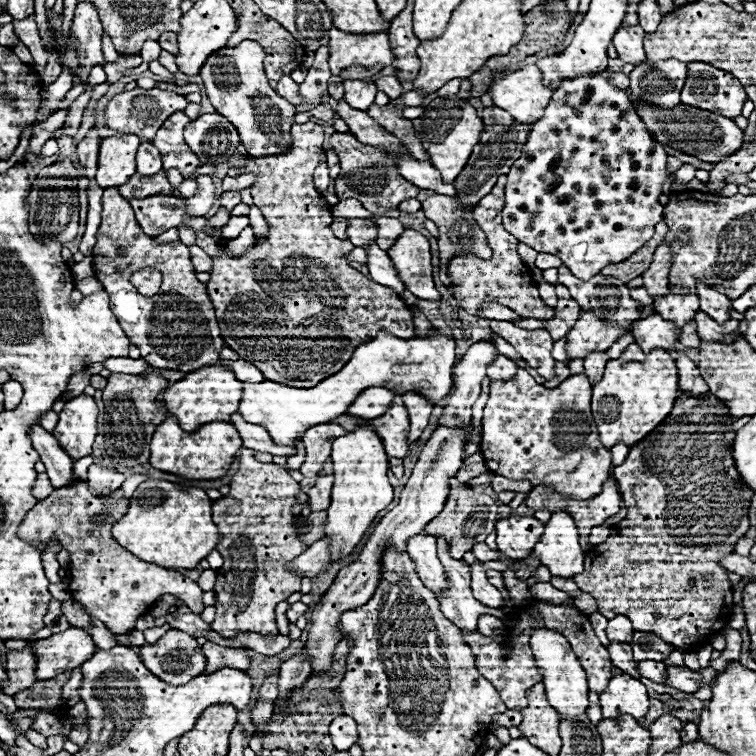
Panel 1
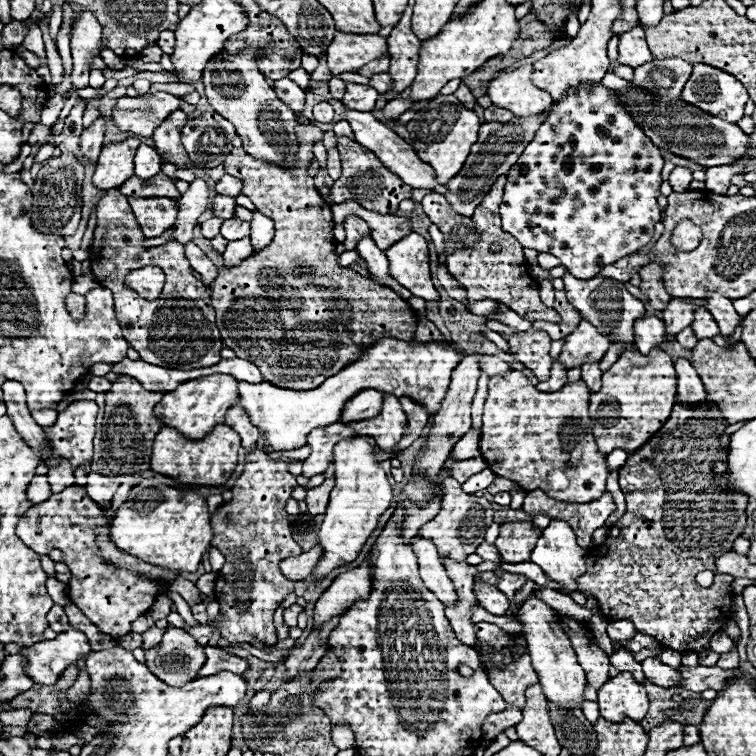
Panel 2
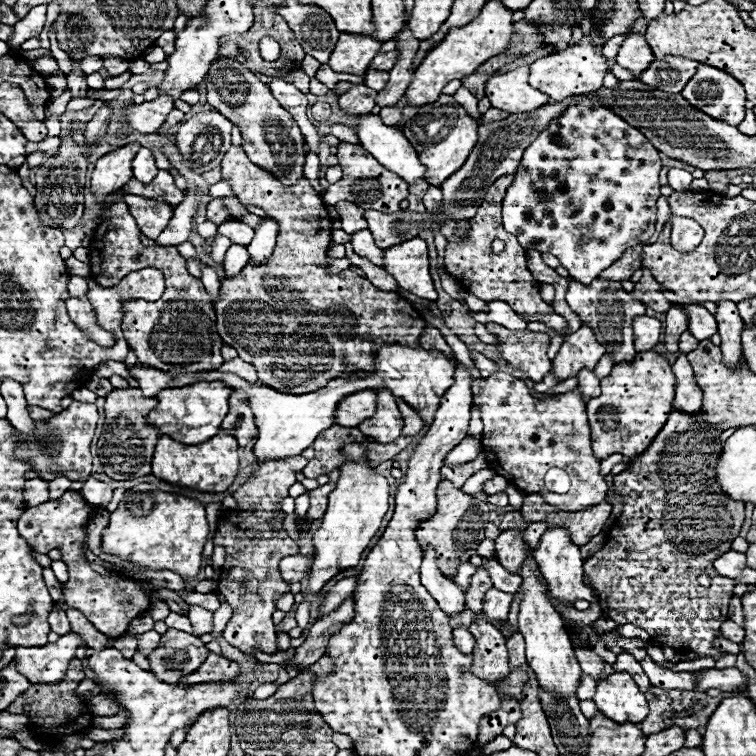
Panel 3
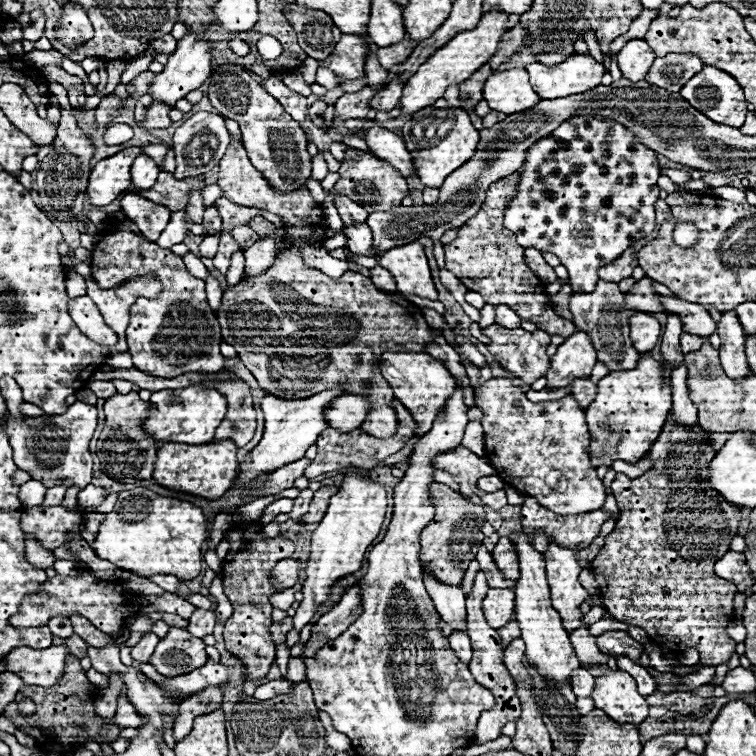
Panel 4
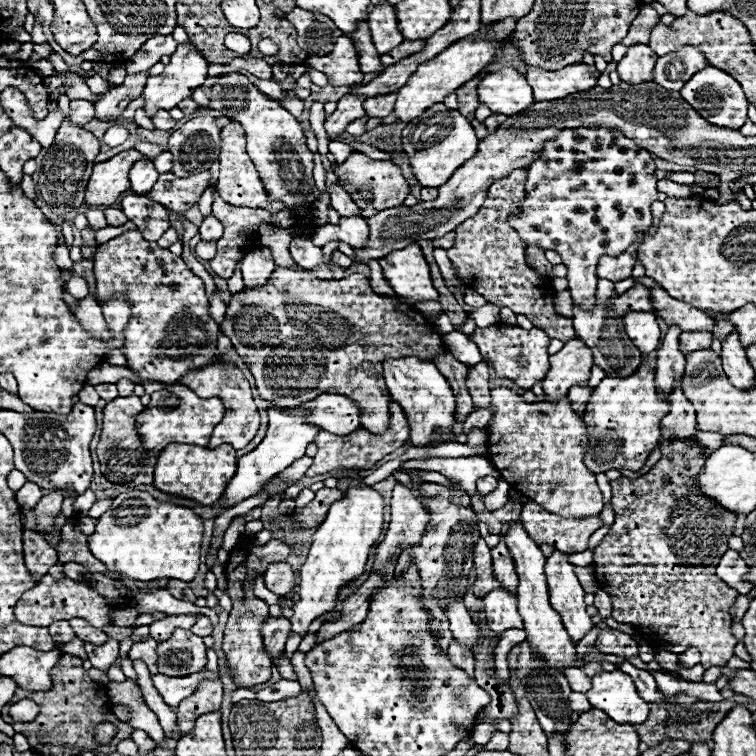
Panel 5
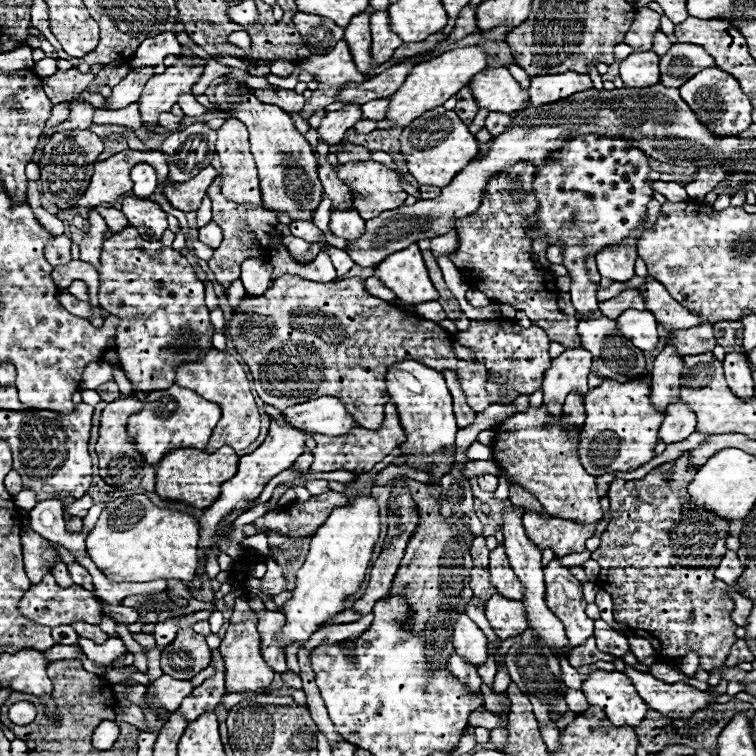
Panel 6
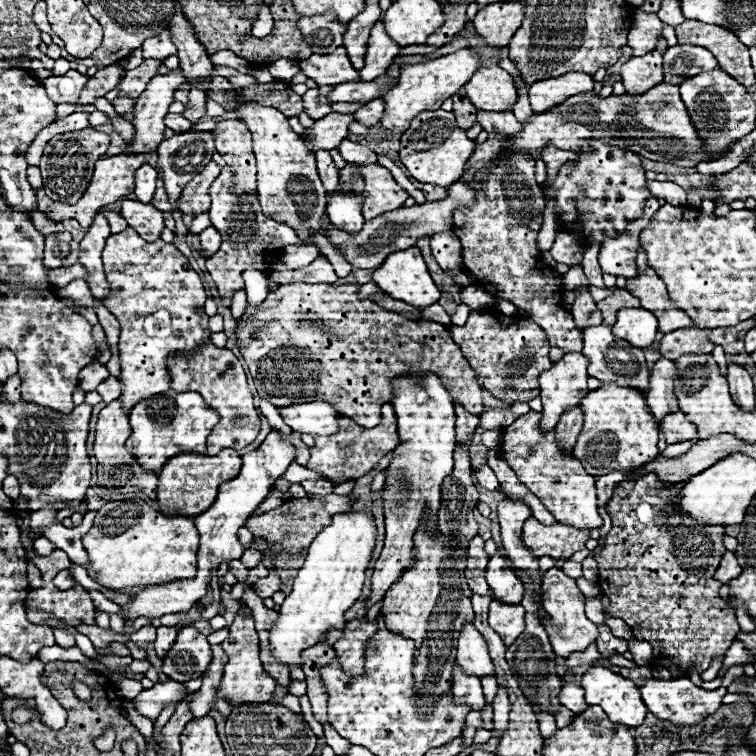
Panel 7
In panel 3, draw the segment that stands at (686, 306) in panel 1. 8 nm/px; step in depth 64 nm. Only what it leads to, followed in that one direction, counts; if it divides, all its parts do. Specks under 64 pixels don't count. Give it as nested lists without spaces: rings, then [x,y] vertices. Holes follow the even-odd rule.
[[[672,304],[670,310],[666,312],[666,328],[664,328],[664,344],[666,344],[668,352],[678,350],[680,332],[684,332],[686,328],[688,328],[686,308],[680,304]]]

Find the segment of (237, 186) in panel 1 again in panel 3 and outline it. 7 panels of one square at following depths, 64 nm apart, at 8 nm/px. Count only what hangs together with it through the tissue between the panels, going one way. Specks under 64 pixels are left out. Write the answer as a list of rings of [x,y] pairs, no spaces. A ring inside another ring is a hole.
[[[220,180],[214,186],[210,186],[210,198],[224,198],[224,196],[234,196],[234,192],[226,180]]]

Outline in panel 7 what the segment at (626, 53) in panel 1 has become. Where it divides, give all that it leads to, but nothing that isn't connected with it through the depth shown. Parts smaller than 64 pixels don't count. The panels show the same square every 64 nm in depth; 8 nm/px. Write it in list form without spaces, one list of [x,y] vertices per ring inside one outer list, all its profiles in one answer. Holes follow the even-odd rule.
[[[652,50],[644,56],[632,56],[622,66],[622,84],[628,94],[646,92],[664,80],[664,72],[660,72],[660,56],[660,52]]]

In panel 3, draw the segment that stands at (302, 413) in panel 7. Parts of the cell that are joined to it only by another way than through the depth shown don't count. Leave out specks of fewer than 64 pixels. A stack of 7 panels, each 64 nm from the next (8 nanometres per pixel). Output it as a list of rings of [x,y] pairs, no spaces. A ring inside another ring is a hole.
[[[360,390],[338,404],[336,410],[336,424],[344,428],[356,428],[364,418],[376,414],[376,392],[374,390]]]

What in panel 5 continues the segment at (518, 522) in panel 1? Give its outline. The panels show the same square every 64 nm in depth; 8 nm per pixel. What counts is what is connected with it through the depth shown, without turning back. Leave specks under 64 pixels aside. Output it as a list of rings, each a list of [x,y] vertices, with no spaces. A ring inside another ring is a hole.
[[[504,540],[496,548],[492,548],[492,564],[494,564],[494,574],[502,582],[502,588],[508,588],[508,592],[516,594],[516,584],[518,576],[514,570],[514,560],[510,556],[510,550]]]

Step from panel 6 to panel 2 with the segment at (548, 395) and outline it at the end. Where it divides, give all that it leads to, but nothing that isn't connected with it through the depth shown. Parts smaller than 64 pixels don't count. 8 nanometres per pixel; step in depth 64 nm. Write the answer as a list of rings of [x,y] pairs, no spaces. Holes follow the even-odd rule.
[[[582,320],[578,328],[572,334],[568,334],[566,340],[568,342],[564,342],[562,354],[558,358],[566,370],[582,366],[588,360],[600,360],[612,344],[610,334],[598,332],[598,328],[588,320]]]

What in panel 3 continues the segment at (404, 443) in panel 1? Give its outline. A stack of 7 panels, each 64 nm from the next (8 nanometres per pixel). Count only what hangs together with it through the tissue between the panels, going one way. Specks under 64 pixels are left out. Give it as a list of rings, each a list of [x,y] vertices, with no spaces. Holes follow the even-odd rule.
[[[376,390],[378,392],[378,410],[372,418],[366,418],[358,430],[364,436],[372,436],[376,442],[390,444],[402,434],[402,416],[396,404],[396,398],[388,390]]]

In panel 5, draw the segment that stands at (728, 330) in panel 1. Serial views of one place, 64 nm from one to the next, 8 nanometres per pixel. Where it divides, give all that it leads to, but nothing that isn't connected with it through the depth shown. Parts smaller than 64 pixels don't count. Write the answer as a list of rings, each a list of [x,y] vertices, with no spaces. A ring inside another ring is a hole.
[[[652,288],[652,304],[660,318],[664,318],[668,324],[678,324],[684,332],[714,330],[716,322],[704,310],[668,296],[668,292],[664,292],[662,288]]]

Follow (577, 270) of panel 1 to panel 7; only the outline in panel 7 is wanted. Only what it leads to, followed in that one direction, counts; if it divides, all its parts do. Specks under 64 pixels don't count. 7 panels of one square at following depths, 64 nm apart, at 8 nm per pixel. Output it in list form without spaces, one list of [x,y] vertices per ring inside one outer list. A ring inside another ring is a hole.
[[[588,140],[590,150],[588,152],[576,152],[578,160],[566,162],[556,178],[552,182],[542,182],[540,188],[546,194],[552,192],[552,202],[554,202],[554,214],[556,214],[556,226],[562,232],[570,232],[572,236],[578,238],[582,246],[596,242],[602,244],[606,238],[616,238],[626,230],[626,226],[640,218],[644,212],[644,204],[650,196],[650,190],[646,186],[646,176],[644,176],[644,166],[640,160],[640,154],[618,148],[618,146],[608,146],[602,140]],[[576,286],[574,292],[576,292],[576,300],[572,304],[572,316],[578,324],[578,328],[582,330],[586,326],[600,324],[602,318],[600,318],[600,312],[596,308],[596,302],[592,300],[592,294],[590,294],[588,286]]]

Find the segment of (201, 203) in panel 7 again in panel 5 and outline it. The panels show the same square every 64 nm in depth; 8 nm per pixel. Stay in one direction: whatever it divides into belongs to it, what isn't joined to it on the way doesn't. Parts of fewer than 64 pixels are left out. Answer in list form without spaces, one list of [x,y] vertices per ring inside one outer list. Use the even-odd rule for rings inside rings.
[[[172,172],[160,174],[154,188],[146,194],[150,200],[166,206],[174,214],[182,214],[198,202],[200,194],[210,186],[210,172],[188,178],[176,178]]]

